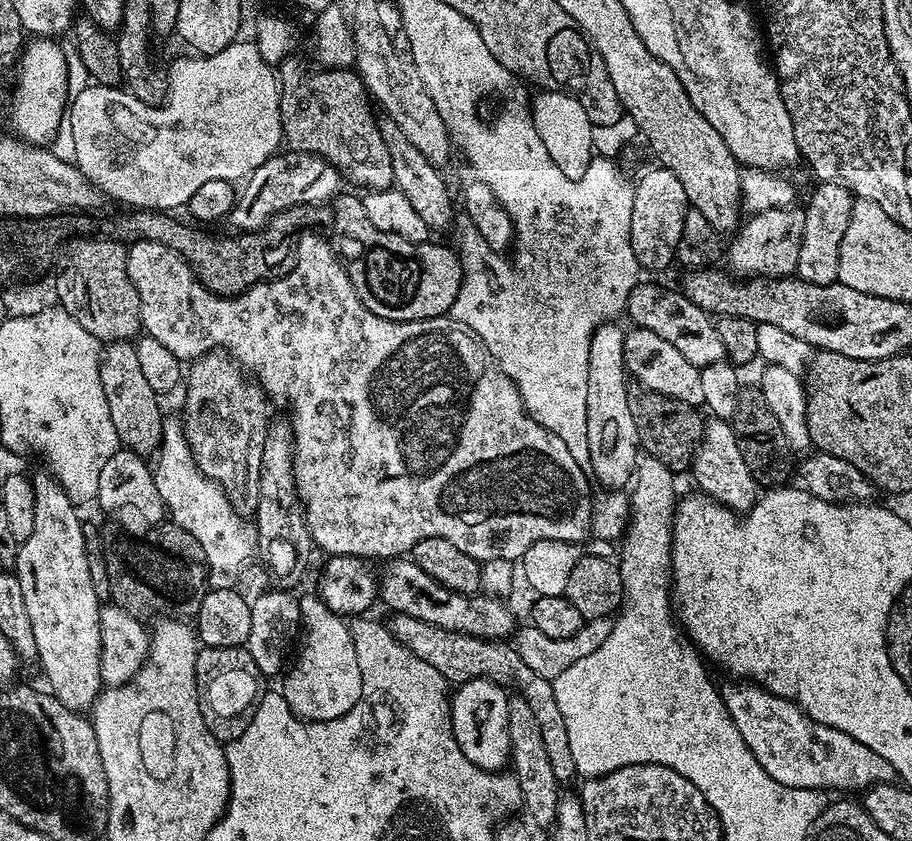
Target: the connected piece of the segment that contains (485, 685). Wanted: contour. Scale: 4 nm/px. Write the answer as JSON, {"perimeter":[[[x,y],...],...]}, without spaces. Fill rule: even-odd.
{"perimeter":[[[468,680],[455,689],[452,702],[452,733],[466,758],[487,772],[499,772],[509,763],[509,693],[492,680]]]}

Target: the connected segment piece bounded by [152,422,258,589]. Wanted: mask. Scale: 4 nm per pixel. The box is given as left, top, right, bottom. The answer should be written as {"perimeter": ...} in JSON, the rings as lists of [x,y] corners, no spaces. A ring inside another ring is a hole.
{"perimeter":[[[165,423],[164,437],[155,453],[152,477],[162,494],[164,507],[171,523],[194,534],[198,546],[202,546],[204,560],[208,563],[208,586],[214,588],[236,588],[240,567],[257,551],[256,529],[230,506],[226,494],[213,480],[206,479],[196,468],[190,446],[179,423]]]}

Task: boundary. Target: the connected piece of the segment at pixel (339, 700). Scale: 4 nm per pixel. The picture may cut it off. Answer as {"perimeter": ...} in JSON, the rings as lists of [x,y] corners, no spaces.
{"perimeter":[[[311,595],[299,597],[304,633],[302,643],[283,677],[282,695],[290,710],[305,722],[341,720],[362,694],[362,670],[358,670],[358,654],[354,654],[349,621],[330,611],[320,601],[319,595]]]}

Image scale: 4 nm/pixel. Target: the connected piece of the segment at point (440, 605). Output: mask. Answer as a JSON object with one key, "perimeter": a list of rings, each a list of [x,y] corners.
{"perimeter":[[[392,558],[385,564],[388,565],[385,566],[384,573],[381,571],[378,576],[378,596],[382,604],[384,600],[385,606],[390,610],[389,613],[418,618],[422,622],[428,622],[442,630],[454,630],[462,634],[477,636],[483,640],[504,642],[516,632],[518,625],[503,599],[491,594],[477,594],[471,597],[462,592],[450,590],[446,586],[434,582],[434,578],[430,578],[430,574],[426,574],[426,570],[422,570],[422,566],[418,566],[411,558]]]}

